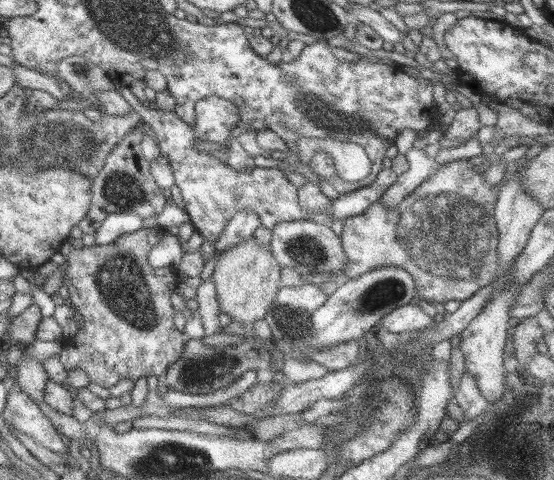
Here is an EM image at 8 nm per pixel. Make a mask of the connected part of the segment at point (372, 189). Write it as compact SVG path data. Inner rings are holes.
M381 167L372 183L368 186L360 187L352 192L348 192L330 201L330 216L334 220L348 218L362 214L362 211L369 204L374 203L381 198L382 193L392 185L396 180L397 174L394 174L389 168Z

